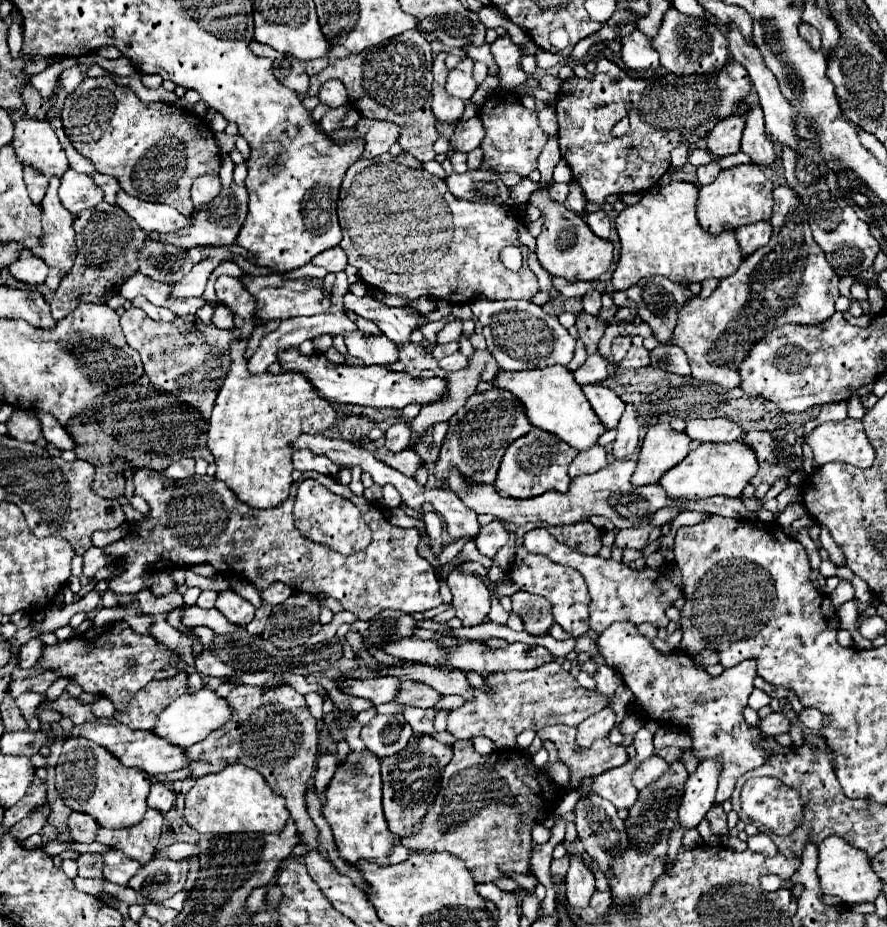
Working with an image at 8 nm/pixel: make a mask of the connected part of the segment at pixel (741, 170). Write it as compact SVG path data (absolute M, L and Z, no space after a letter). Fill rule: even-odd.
M739 164L727 170L721 170L715 182L699 188L697 218L701 226L713 234L719 234L723 228L739 228L743 224L769 220L771 218L771 196L773 184L765 178L757 164Z

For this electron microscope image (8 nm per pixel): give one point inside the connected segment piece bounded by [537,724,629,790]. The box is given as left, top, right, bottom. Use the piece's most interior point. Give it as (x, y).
(583, 763)

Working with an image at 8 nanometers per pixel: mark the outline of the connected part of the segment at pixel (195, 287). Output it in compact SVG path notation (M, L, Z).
M213 258L213 260L203 260L199 264L195 264L191 268L191 272L187 276L181 278L181 282L175 284L175 290L173 290L173 296L177 298L189 298L189 296L201 296L203 290L205 290L205 284L207 284L207 278L209 274L215 270L225 260L220 258Z

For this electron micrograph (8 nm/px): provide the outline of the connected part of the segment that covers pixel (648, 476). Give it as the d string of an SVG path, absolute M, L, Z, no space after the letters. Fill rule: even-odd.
M669 424L651 426L641 444L631 482L637 486L657 484L669 468L679 464L689 454L689 450L691 438L685 432L673 430Z

